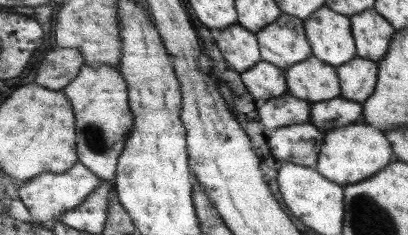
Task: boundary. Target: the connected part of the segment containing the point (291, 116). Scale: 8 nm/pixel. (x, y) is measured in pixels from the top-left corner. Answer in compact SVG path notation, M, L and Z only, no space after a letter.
M280 96L276 100L268 100L258 114L266 130L276 130L280 126L310 122L310 104L294 96Z

